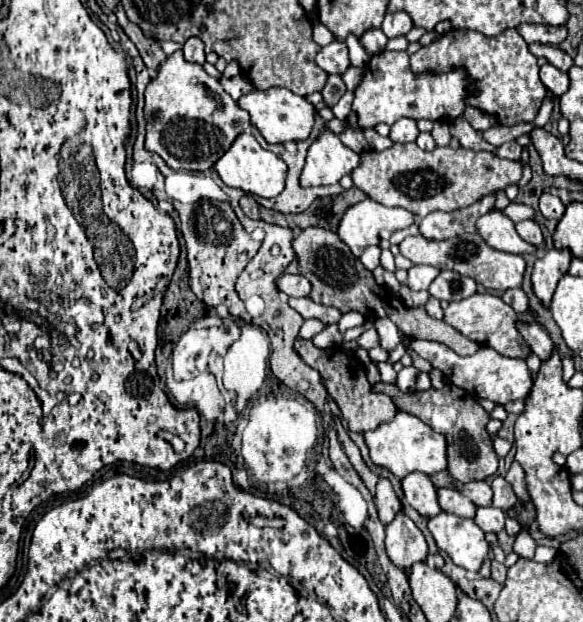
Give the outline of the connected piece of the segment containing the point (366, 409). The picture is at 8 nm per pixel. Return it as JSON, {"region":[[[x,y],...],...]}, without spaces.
{"region":[[[305,339],[295,341],[295,351],[309,367],[313,367],[315,371],[319,371],[323,375],[323,385],[325,385],[329,397],[339,405],[341,415],[349,425],[349,431],[359,431],[359,433],[371,431],[371,429],[379,427],[381,423],[393,419],[393,415],[397,413],[397,407],[393,405],[391,397],[387,397],[385,393],[369,391],[371,385],[365,377],[365,369],[363,369],[363,365],[359,365],[359,361],[355,359],[353,353],[345,351],[343,347],[317,349],[311,341],[305,341]]]}

